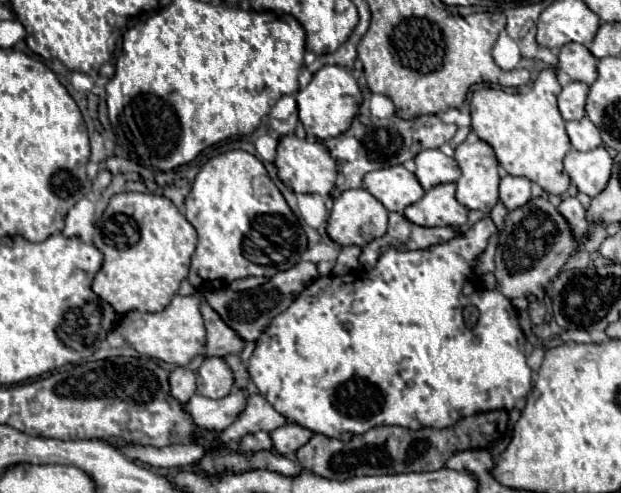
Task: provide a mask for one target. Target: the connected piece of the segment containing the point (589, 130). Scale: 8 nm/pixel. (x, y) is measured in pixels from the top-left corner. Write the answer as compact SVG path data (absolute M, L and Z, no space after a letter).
M587 117L579 121L567 121L567 135L577 151L589 151L601 145L601 135Z

